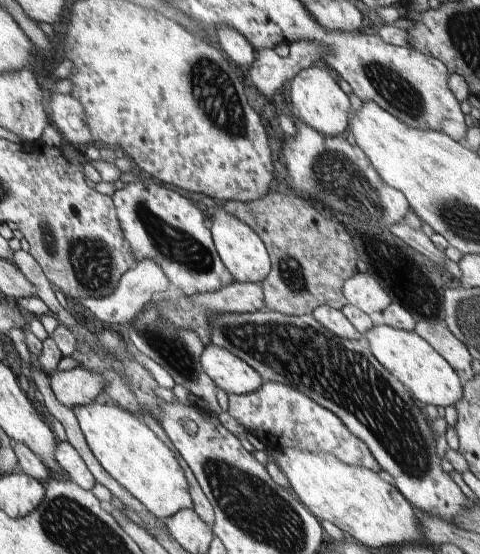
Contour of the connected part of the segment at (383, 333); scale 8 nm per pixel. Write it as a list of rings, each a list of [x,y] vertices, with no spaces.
[[[378,323],[364,335],[371,353],[393,374],[421,403],[433,405],[454,405],[462,398],[463,385],[453,368],[436,349],[433,349],[417,332]]]

